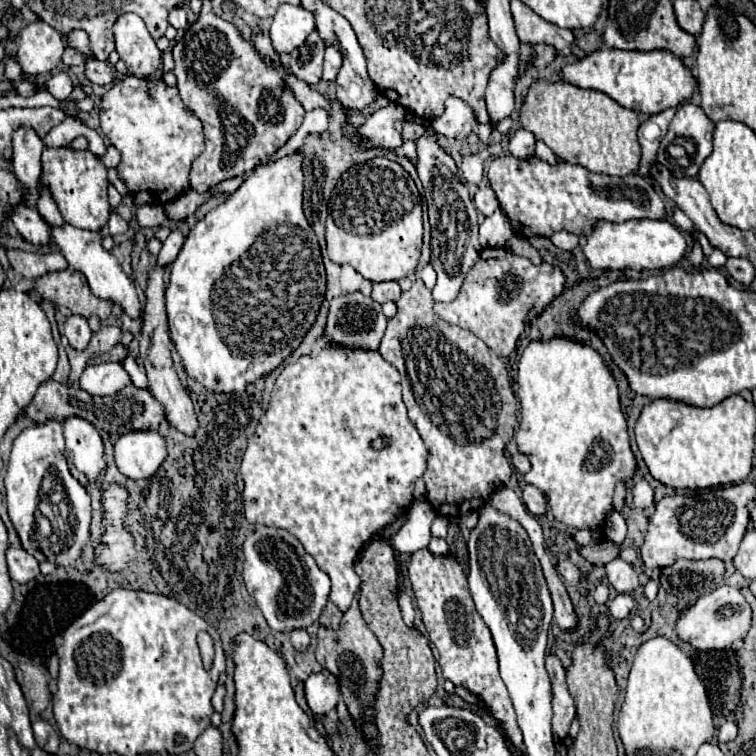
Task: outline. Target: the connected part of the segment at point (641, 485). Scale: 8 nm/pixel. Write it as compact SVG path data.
M645 480L637 482L633 489L633 504L636 508L644 509L654 503L654 490Z

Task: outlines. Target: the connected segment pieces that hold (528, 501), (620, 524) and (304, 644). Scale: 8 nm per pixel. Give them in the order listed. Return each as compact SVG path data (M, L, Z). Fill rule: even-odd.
M527 484L523 488L523 502L525 502L527 510L533 516L543 516L547 512L547 498L545 498L545 494L539 488L531 486L531 484Z
M611 510L607 516L607 524L605 524L605 538L615 544L621 544L625 532L627 532L625 518L617 510Z
M293 630L289 636L291 636L291 644L293 644L295 650L305 652L309 648L309 634L307 634L307 630Z

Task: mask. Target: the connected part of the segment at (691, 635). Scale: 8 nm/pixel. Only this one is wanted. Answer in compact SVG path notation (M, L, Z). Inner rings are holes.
M719 586L713 592L701 596L689 610L685 610L677 622L677 634L697 650L723 650L743 640L751 628L751 606L735 586Z

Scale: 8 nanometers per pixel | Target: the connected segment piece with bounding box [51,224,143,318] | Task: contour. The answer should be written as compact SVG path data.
M71 224L51 226L51 242L61 250L61 254L67 258L67 262L75 270L79 270L79 272L83 272L87 276L87 282L89 282L89 286L91 286L95 296L99 296L103 300L111 300L113 304L119 304L131 318L143 316L143 308L141 308L141 302L137 298L133 282L123 272L123 268L119 266L117 258L111 252L103 250L99 232L87 232L87 230L75 228Z

